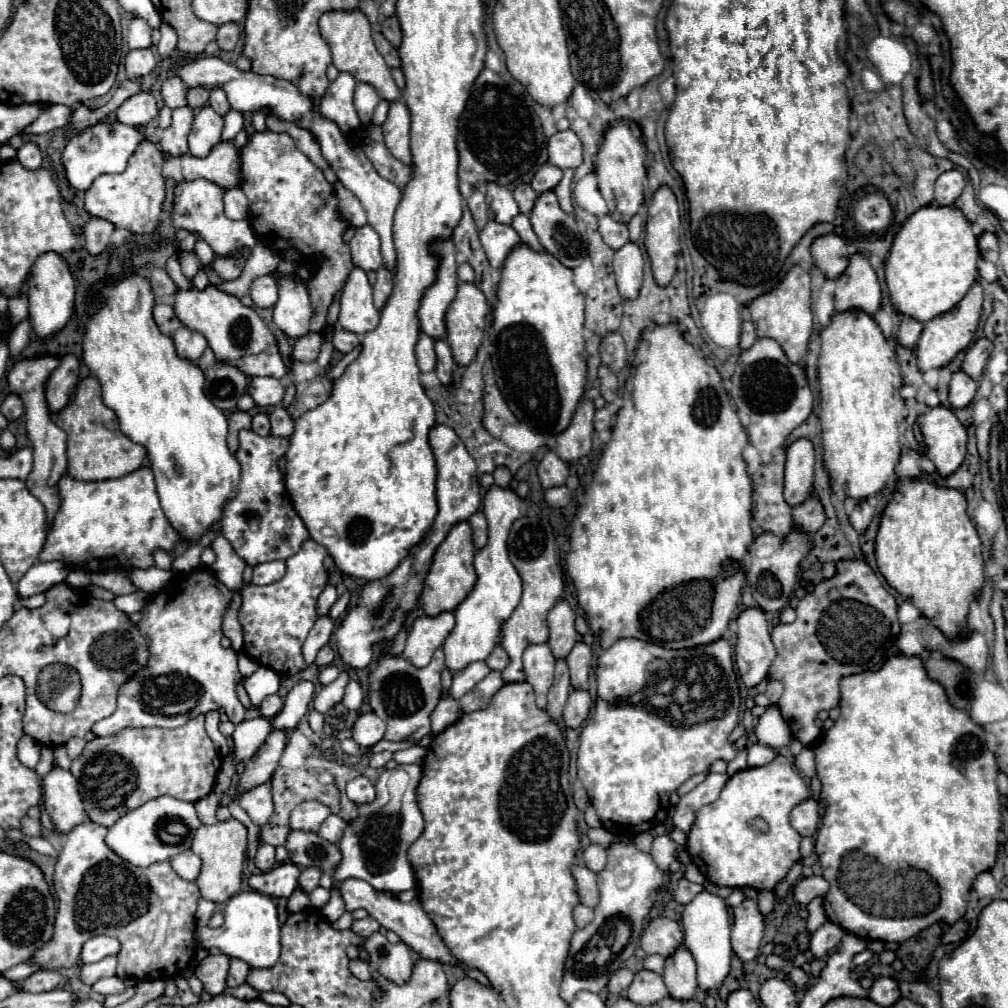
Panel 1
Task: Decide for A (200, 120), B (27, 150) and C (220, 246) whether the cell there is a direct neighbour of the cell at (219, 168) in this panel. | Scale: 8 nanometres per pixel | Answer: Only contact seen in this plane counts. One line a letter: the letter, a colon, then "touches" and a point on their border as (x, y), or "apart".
A: touches (203, 154)
B: apart
C: touches (206, 179)

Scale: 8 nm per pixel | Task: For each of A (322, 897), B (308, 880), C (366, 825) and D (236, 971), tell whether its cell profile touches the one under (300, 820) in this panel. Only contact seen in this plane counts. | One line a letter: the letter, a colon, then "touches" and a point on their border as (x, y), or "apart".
A: apart
B: apart
C: apart
D: apart

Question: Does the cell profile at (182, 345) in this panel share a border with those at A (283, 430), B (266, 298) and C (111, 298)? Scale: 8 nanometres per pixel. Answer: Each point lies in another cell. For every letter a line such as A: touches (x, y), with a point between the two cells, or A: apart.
A: apart
B: apart
C: touches (177, 352)

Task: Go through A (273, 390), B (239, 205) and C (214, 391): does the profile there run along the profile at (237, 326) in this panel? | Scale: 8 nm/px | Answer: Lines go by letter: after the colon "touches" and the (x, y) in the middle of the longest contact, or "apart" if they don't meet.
A: touches (266, 376)
B: apart
C: touches (228, 363)

